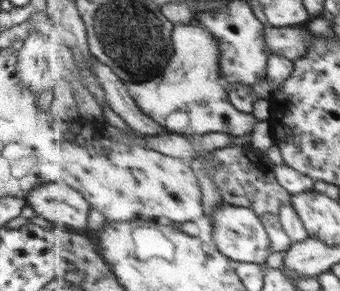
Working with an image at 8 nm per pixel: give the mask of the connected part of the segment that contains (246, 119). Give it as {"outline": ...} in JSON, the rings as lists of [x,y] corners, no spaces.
{"outline":[[[193,19],[190,25],[176,25],[173,35],[175,52],[166,71],[147,83],[126,83],[141,110],[167,131],[184,136],[211,132],[227,132],[235,137],[252,134],[259,121],[253,114],[238,110],[230,99],[221,67],[223,53],[214,34]]]}

